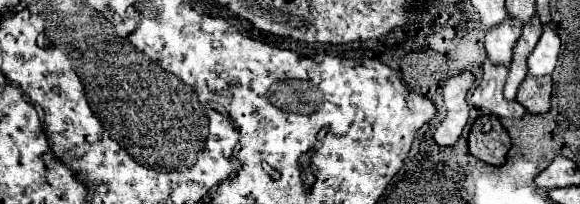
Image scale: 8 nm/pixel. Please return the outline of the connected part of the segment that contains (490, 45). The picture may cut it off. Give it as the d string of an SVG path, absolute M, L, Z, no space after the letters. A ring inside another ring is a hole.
M506 17L500 25L494 25L486 33L486 51L492 63L496 65L510 65L512 49L522 33L522 23L516 17Z

